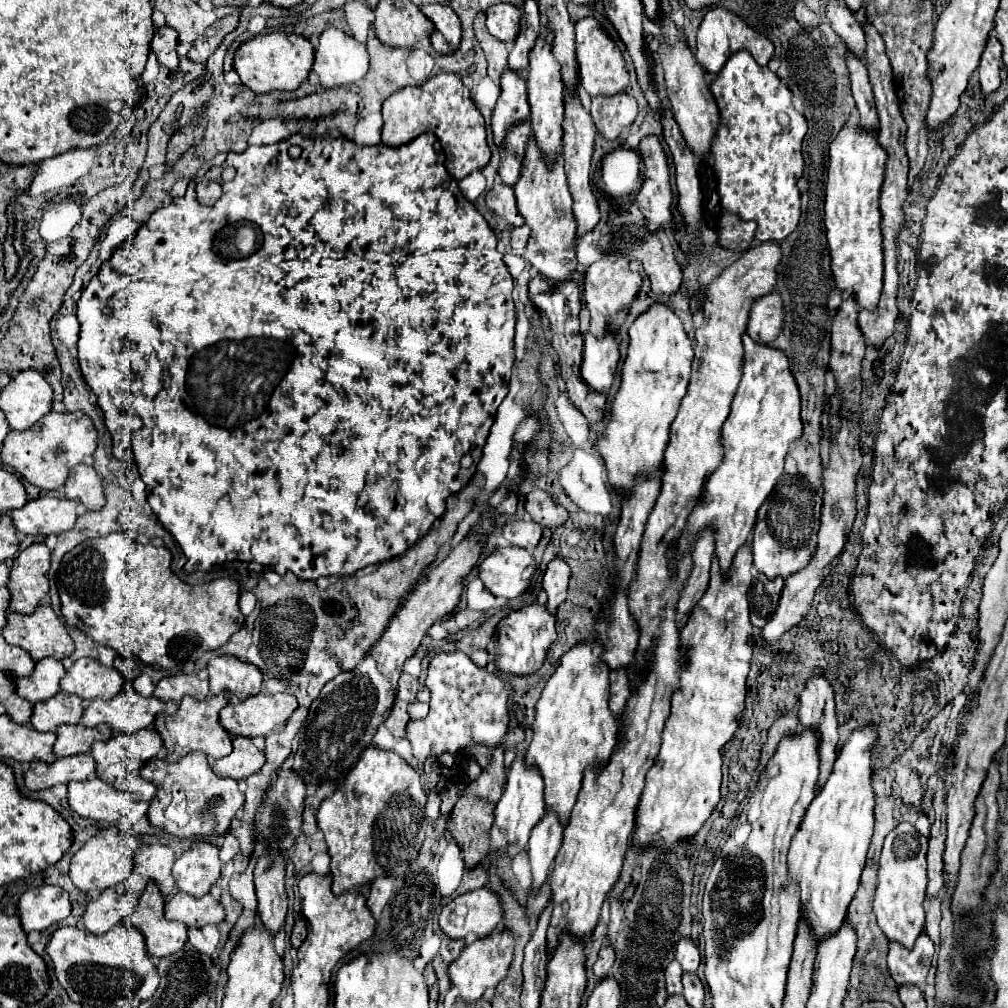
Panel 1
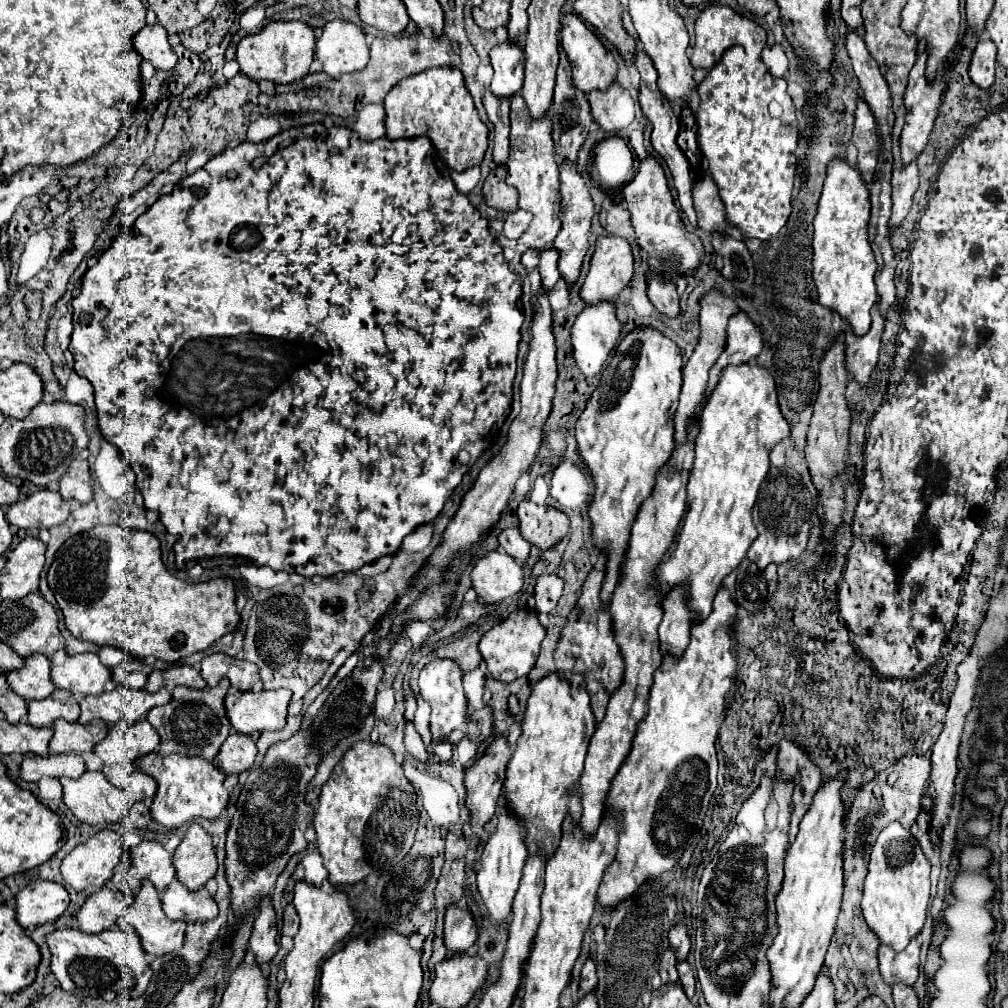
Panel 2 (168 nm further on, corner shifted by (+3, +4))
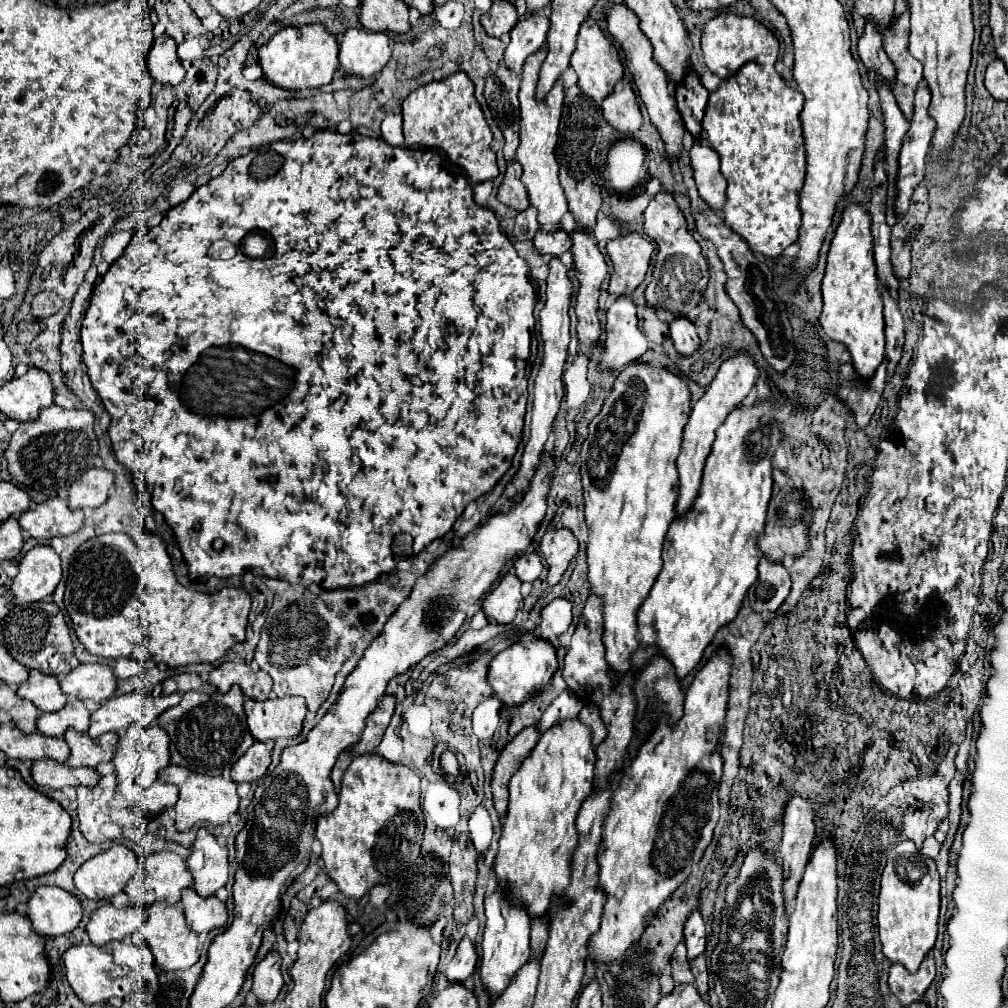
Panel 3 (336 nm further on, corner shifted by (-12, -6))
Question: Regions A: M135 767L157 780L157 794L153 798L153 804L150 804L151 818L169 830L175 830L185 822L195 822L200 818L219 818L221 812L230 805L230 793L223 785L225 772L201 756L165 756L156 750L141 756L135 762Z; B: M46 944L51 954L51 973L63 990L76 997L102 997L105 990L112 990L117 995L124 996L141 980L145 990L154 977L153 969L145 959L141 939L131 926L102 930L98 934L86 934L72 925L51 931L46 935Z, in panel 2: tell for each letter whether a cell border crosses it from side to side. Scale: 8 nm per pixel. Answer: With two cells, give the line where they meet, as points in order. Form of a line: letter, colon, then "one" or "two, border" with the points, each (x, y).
A: one
B: one

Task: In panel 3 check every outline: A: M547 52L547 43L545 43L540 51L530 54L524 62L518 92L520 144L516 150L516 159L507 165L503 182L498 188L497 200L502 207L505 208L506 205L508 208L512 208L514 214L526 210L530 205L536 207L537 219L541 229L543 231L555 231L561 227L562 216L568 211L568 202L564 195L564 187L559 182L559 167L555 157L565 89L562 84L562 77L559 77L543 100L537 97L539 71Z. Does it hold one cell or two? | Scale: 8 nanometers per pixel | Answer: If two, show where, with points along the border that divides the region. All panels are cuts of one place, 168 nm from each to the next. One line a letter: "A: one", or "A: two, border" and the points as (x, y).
A: two, border (515, 160), (522, 168), (520, 180), (531, 204)

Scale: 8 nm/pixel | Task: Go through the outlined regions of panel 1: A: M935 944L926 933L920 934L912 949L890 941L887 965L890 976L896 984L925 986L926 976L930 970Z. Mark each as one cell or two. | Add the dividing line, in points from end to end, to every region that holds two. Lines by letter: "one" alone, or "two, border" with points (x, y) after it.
A: one

